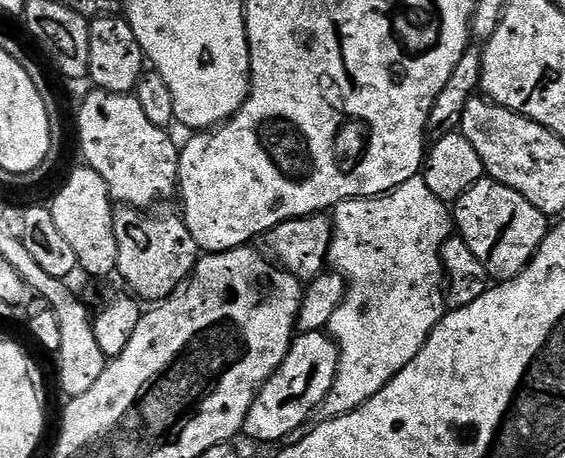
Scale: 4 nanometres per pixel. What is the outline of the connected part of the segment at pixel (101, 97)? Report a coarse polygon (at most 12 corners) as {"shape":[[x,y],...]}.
{"shape":[[131,94],[77,107],[82,161],[116,203],[176,197],[180,147]]}

